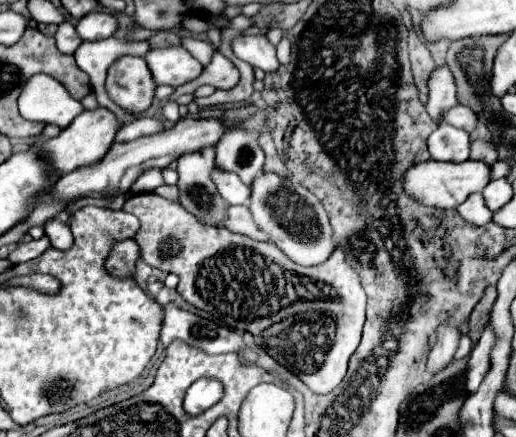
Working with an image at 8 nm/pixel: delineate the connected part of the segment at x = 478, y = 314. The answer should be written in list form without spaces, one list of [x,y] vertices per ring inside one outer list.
[[[491,286],[485,290],[483,298],[479,300],[479,304],[473,308],[473,314],[469,318],[469,326],[471,326],[471,340],[473,344],[479,340],[481,332],[487,328],[489,324],[489,314],[491,314],[491,308],[493,308],[493,302],[495,302],[495,296],[497,296],[497,288]]]

